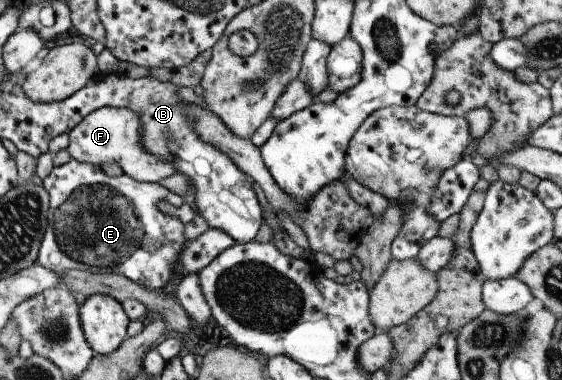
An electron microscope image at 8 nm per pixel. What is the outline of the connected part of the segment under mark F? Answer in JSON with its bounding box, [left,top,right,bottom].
[68,106,176,183]

